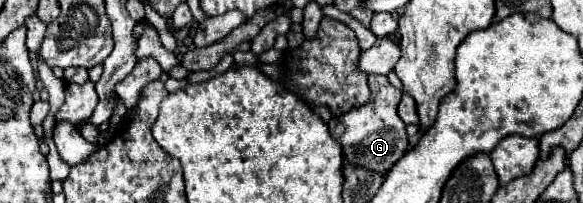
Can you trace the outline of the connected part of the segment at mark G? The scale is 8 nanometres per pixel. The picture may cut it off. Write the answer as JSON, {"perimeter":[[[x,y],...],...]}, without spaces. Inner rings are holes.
{"perimeter":[[[370,75],[368,87],[370,87],[368,103],[354,111],[348,111],[346,115],[342,115],[342,119],[336,119],[336,127],[332,129],[332,133],[342,143],[344,155],[350,159],[350,163],[362,165],[370,171],[386,173],[408,151],[406,125],[398,117],[398,103],[402,91],[394,89],[386,75]]]}

